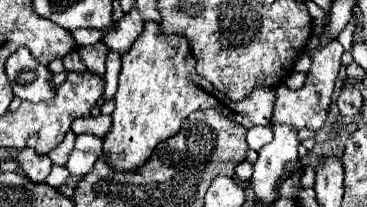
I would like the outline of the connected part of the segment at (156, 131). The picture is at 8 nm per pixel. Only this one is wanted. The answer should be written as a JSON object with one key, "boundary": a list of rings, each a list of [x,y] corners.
{"boundary":[[[148,23],[144,33],[132,43],[132,49],[122,57],[122,69],[116,91],[116,109],[112,111],[112,125],[104,137],[104,157],[114,171],[134,171],[142,167],[156,145],[180,131],[180,123],[194,111],[216,109],[230,121],[250,129],[254,125],[268,125],[272,107],[276,103],[274,87],[256,87],[242,101],[228,101],[222,93],[216,93],[208,81],[202,81],[196,73],[190,45],[184,37],[162,35],[158,23]]]}

